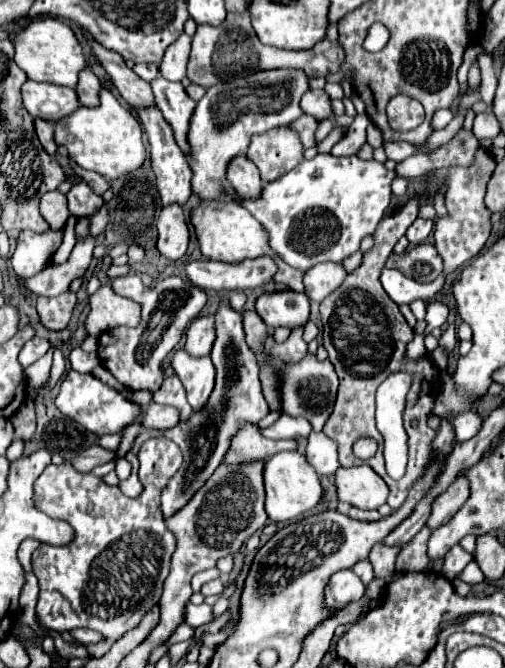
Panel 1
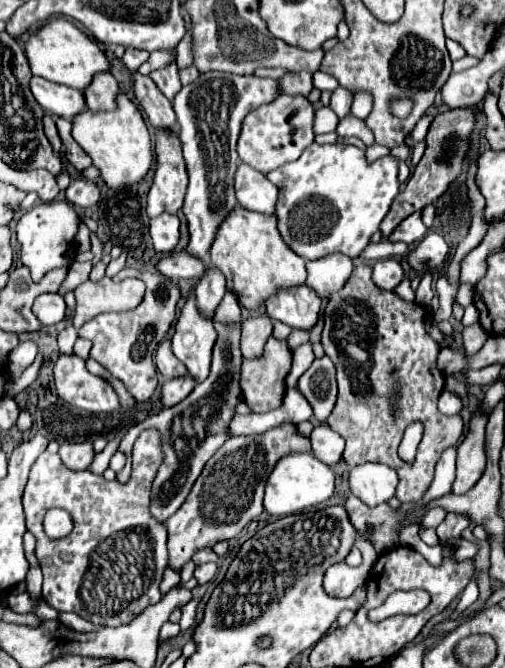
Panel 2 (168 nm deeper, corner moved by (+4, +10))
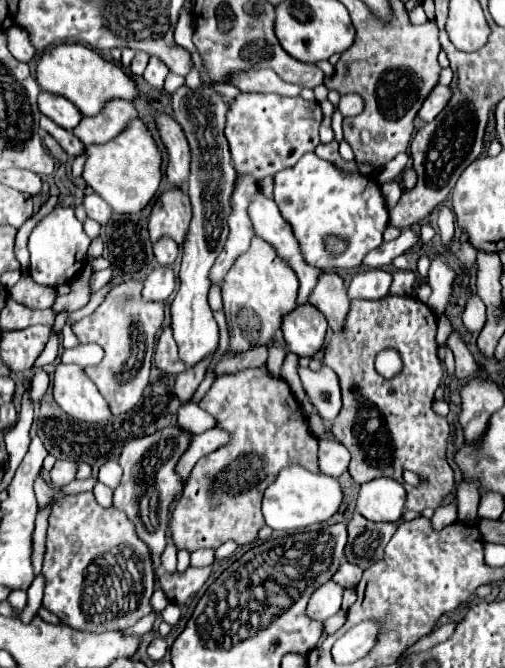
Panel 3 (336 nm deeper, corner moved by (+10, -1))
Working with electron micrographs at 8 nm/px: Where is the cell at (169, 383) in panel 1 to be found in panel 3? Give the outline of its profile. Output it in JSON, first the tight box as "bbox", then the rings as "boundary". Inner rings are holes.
{"bbox":[155,326,185,374],"boundary":[[[165,326],[159,340],[157,340],[157,350],[155,350],[155,364],[159,370],[167,374],[179,374],[185,370],[183,360],[179,358],[177,344],[173,340],[173,330],[171,326]]]}

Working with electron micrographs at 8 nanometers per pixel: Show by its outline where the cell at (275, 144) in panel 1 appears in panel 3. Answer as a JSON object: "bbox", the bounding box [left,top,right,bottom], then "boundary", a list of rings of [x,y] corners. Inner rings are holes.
{"bbox":[225,94,323,180],"boundary":[[[239,94],[227,110],[225,138],[229,142],[233,166],[237,172],[247,172],[259,180],[273,176],[297,164],[297,160],[319,146],[319,124],[323,120],[321,106],[301,96],[285,98],[279,94]]]}

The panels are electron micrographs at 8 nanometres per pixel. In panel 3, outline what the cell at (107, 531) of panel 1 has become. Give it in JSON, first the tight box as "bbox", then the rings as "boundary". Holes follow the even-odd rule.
{"bbox":[35,476,155,632],"boundary":[[[41,476],[37,478],[35,494],[39,500],[39,508],[45,508],[51,500],[55,500],[53,512],[49,516],[47,552],[43,560],[43,576],[47,578],[43,606],[59,616],[63,624],[79,632],[123,630],[147,616],[153,610],[149,602],[155,588],[153,564],[149,560],[149,548],[145,548],[145,544],[137,540],[133,524],[129,524],[127,516],[123,512],[117,512],[117,508],[99,506],[93,492],[61,496],[59,488],[45,482]]]}

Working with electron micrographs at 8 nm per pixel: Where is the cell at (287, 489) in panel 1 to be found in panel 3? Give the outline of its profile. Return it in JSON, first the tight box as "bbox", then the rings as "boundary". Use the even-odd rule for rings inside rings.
{"bbox":[263,466,343,532],"boundary":[[[289,466],[279,472],[277,480],[265,490],[263,516],[267,526],[277,532],[297,532],[317,522],[327,522],[341,506],[343,490],[339,482],[325,474],[313,474],[301,466]]]}

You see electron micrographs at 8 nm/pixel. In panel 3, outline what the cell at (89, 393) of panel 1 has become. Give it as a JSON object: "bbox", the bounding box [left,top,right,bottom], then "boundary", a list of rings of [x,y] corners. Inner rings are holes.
{"bbox":[53,364,111,424],"boundary":[[[57,364],[53,374],[53,396],[55,402],[75,420],[95,424],[111,420],[105,398],[97,392],[97,386],[81,366]]]}

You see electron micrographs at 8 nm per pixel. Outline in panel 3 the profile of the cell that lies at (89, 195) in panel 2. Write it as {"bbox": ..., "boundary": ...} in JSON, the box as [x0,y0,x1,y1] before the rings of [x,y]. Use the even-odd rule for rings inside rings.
{"bbox":[83,194,113,226],"boundary":[[[97,194],[85,196],[83,198],[83,206],[87,210],[87,216],[97,220],[101,226],[105,226],[111,220],[111,216],[113,216],[113,208],[109,208],[109,204],[101,196],[97,196]]]}

